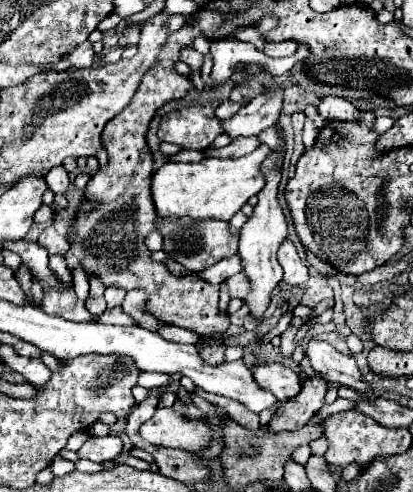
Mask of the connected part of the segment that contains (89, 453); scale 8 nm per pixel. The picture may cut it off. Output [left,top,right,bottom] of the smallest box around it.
[78,435,124,463]

